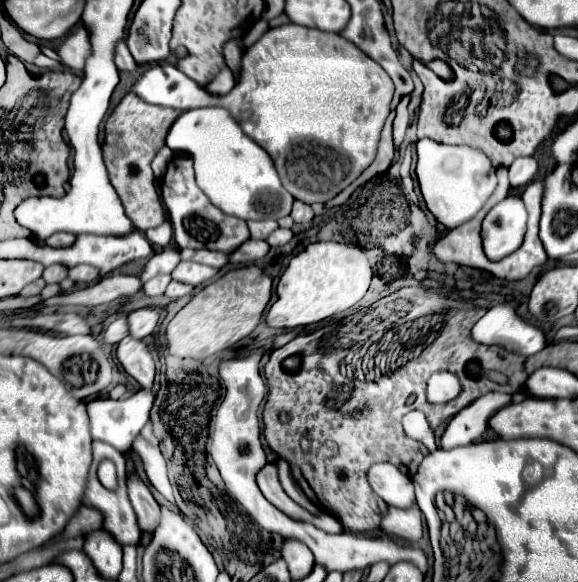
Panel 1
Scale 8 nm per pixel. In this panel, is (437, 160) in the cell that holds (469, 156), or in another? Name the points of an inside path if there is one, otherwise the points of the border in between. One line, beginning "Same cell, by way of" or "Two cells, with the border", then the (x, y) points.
Same cell, by way of (452, 152)

